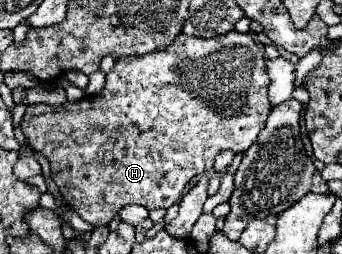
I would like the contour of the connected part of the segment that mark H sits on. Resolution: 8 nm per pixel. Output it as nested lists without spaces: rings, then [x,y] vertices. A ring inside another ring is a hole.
[[[231,30],[231,34],[223,34],[219,38],[195,38],[187,34],[179,34],[165,50],[155,52],[155,54],[145,54],[145,56],[123,56],[115,60],[113,70],[107,74],[105,88],[93,96],[93,98],[83,98],[75,104],[65,102],[61,106],[51,106],[51,104],[33,104],[27,106],[27,112],[21,122],[21,130],[27,136],[27,142],[31,148],[39,150],[51,164],[53,180],[61,192],[61,196],[67,200],[67,204],[89,224],[95,228],[107,226],[113,216],[127,204],[141,204],[147,210],[155,208],[169,208],[171,204],[177,204],[183,196],[183,190],[187,182],[203,172],[209,172],[213,168],[213,160],[219,152],[231,150],[231,152],[245,152],[259,136],[259,132],[265,126],[267,114],[271,110],[269,98],[267,98],[267,86],[269,86],[269,76],[265,68],[265,58],[259,52],[253,34],[239,34],[237,30]]]

